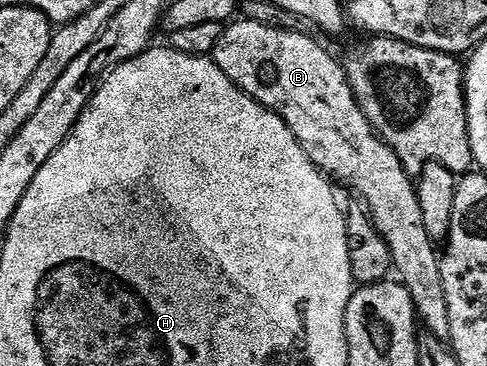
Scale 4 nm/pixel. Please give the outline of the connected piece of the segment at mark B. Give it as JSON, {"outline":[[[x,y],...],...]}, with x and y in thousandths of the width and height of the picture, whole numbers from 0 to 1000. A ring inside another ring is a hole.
{"outline":[[[501,46],[472,60],[456,82],[433,158],[450,178],[450,189],[458,189],[458,199],[466,199],[466,210],[487,240],[509,254],[526,281],[540,284],[583,325],[598,363],[606,363],[630,429],[661,473],[678,492],[719,511],[758,563],[754,585],[766,604],[768,626],[780,637],[786,658],[795,658],[795,680],[807,705],[807,740],[823,749],[817,751],[821,770],[830,773],[844,801],[850,833],[856,836],[862,891],[879,913],[918,932],[926,921],[926,863],[918,858],[918,790],[910,790],[899,678],[897,686],[889,678],[895,675],[893,656],[877,637],[877,615],[869,615],[869,571],[860,571],[860,538],[850,492],[819,440],[819,429],[754,331],[745,298],[725,262],[706,180],[694,164],[690,172],[634,90],[565,79]]]}

